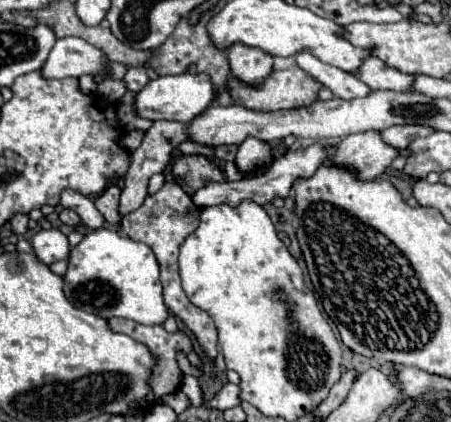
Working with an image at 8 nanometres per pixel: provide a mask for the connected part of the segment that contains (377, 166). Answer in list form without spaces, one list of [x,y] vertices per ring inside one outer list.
[[[378,131],[346,135],[338,141],[336,147],[338,149],[330,157],[330,163],[354,169],[360,179],[380,177],[398,155],[410,157],[408,149],[396,149],[388,143],[382,143]]]

